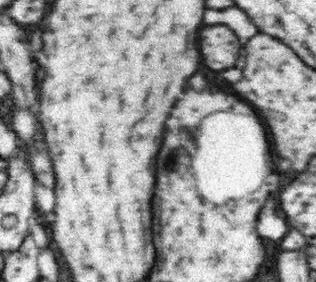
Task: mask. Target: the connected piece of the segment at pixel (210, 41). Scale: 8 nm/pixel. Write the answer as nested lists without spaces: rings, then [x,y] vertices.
[[[210,26],[200,32],[200,52],[208,68],[224,70],[234,68],[242,44],[226,26]]]

